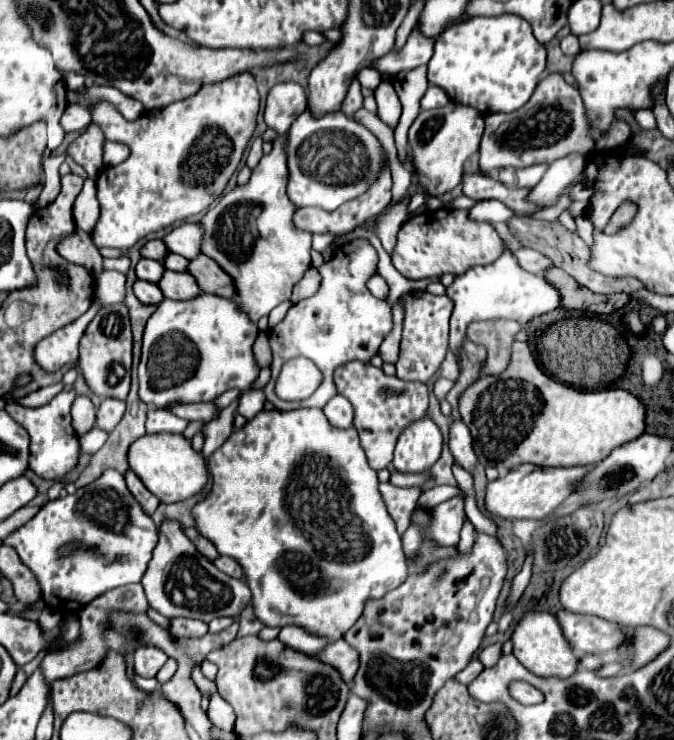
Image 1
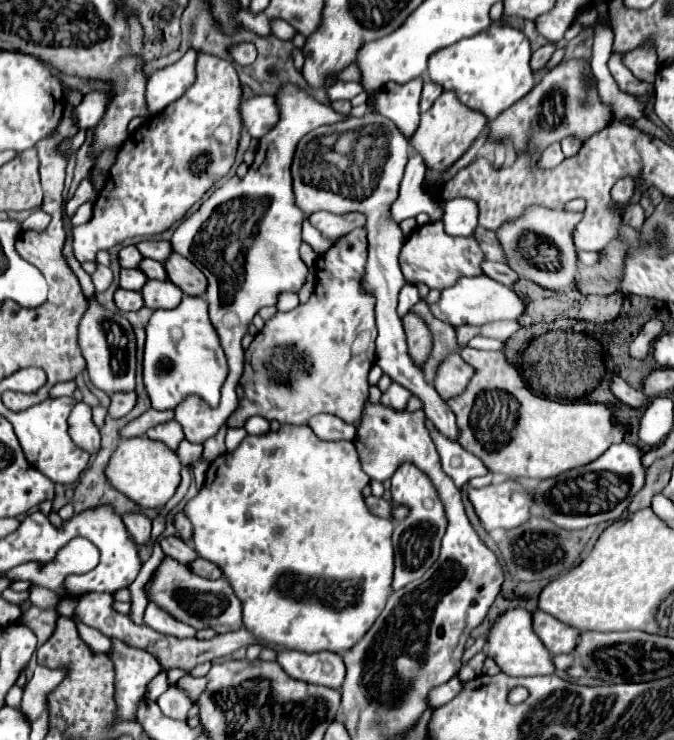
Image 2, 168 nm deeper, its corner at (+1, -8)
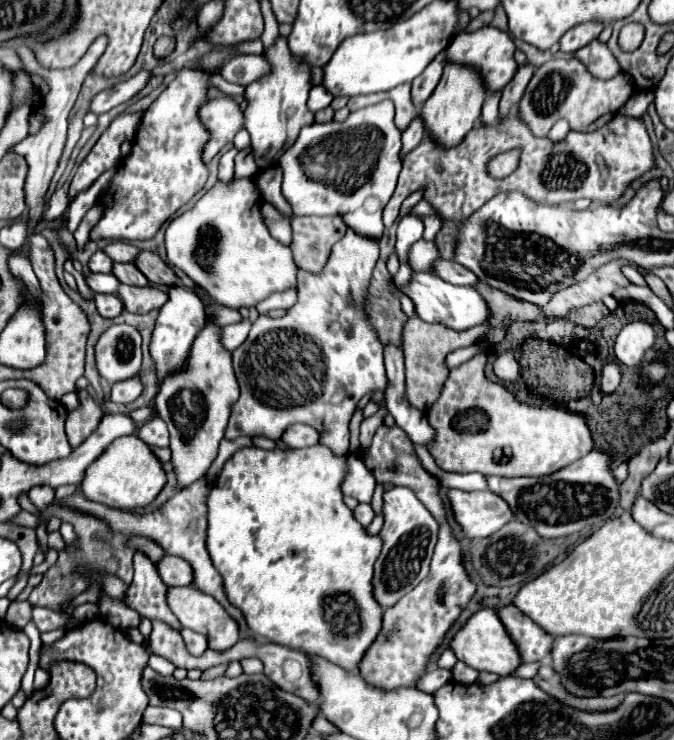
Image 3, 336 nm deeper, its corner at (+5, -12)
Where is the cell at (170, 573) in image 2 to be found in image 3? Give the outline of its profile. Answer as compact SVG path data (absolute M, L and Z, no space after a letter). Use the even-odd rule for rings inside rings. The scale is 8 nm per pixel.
M192 586L168 588L168 606L184 628L190 628L198 634L204 634L208 640L208 648L212 648L216 652L228 650L228 648L232 648L232 644L236 644L236 640L240 640L240 630L238 630L236 620L232 620L228 616L228 612L212 596L202 594Z

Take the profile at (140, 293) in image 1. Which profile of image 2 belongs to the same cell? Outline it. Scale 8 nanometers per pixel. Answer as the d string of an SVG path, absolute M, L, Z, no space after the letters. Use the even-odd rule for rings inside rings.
M124 288L116 290L116 294L114 294L114 302L116 302L116 306L118 306L122 312L140 310L140 308L144 306L142 300L144 300L144 298L140 296L140 292L130 292L130 290L124 290Z

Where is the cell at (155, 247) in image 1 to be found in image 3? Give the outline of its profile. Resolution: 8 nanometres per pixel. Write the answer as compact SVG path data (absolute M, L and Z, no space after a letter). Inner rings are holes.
M98 250L90 256L88 268L90 268L90 272L110 272L112 270L112 260L104 252Z

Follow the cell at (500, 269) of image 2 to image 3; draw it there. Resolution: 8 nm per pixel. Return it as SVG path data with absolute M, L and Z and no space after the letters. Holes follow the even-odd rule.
M438 258L436 264L432 264L432 274L440 276L442 280L448 280L450 284L456 284L456 286L474 286L474 284L478 284L476 276L468 268L462 268L458 262L452 262L452 260Z

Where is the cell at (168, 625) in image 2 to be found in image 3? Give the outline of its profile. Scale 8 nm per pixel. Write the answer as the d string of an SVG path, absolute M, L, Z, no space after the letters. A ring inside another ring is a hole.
M142 552L134 554L134 580L130 582L122 604L140 612L144 618L162 620L168 626L180 630L180 622L166 604L168 586L160 580L156 564L150 562Z

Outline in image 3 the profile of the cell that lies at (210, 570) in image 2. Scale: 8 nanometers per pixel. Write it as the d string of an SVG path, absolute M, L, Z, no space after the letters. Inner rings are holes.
M166 554L156 562L156 570L166 586L190 586L192 584L192 568L178 556Z

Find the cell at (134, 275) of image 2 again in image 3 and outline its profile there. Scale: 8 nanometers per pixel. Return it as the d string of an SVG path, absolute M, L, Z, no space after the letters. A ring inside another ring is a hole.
M88 274L86 284L92 292L102 292L102 294L114 294L120 282L112 274Z

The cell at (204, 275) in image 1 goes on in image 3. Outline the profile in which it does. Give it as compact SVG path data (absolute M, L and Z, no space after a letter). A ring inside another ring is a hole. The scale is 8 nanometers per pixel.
M140 252L140 256L136 256L136 260L134 260L134 266L140 268L140 272L156 286L178 284L178 278L174 276L174 272L154 252Z

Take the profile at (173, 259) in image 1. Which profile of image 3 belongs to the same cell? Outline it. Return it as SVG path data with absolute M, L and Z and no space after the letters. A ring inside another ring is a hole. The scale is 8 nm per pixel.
M132 262L114 264L112 274L114 274L122 284L130 284L130 286L146 286L146 284L148 284L146 276L144 276Z

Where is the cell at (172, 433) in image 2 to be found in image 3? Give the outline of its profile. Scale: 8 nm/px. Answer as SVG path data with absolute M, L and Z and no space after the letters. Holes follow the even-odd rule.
M154 418L154 420L148 420L138 430L138 438L144 440L146 444L150 444L150 446L162 446L162 448L166 448L168 446L168 428L166 428L164 420Z

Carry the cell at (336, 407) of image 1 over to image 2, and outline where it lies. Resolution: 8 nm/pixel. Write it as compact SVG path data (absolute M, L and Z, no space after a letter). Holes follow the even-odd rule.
M318 414L308 422L308 426L322 440L352 440L356 434L354 424L342 422L338 416L332 414Z

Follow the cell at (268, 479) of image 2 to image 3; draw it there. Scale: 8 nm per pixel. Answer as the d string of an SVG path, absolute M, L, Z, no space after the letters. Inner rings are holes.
M310 446L302 450L260 450L260 448L244 448L236 452L226 464L222 474L218 476L216 484L212 486L210 500L208 500L208 552L212 558L214 568L224 578L224 590L228 594L228 600L232 606L240 608L248 628L252 630L254 638L268 638L266 642L276 642L280 646L288 646L294 650L302 650L306 654L318 654L338 666L342 666L348 672L356 672L360 658L364 658L364 652L370 648L372 640L376 640L382 624L382 608L372 598L372 566L380 554L380 536L366 534L364 526L356 524L352 510L346 508L342 502L342 490L340 482L346 474L346 458L334 456L324 446Z

